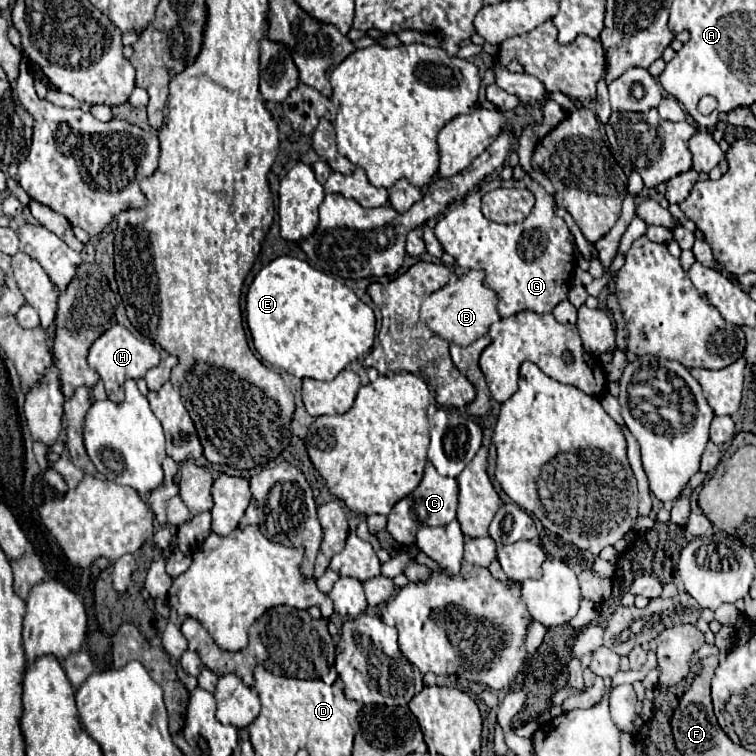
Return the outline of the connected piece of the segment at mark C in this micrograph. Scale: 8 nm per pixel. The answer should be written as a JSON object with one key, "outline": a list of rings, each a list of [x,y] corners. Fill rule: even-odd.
{"outline":[[[427,463],[425,465],[425,475],[423,475],[419,487],[411,495],[407,495],[405,499],[401,499],[391,509],[391,513],[387,515],[387,527],[385,527],[385,531],[395,541],[397,549],[415,545],[415,533],[421,527],[425,527],[425,525],[435,527],[435,525],[447,525],[447,523],[451,523],[455,519],[455,511],[457,511],[457,495],[459,495],[457,481],[453,477],[439,475],[435,467],[431,463]]]}

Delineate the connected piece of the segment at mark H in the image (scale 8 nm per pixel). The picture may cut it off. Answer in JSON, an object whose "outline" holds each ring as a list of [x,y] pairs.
{"outline":[[[115,325],[111,329],[107,329],[93,345],[89,351],[89,367],[95,369],[105,385],[107,397],[113,403],[121,403],[123,401],[123,383],[127,379],[141,379],[145,377],[145,373],[151,367],[159,365],[159,351],[155,349],[155,345],[151,341],[141,341],[137,337],[133,337],[123,325]]]}

